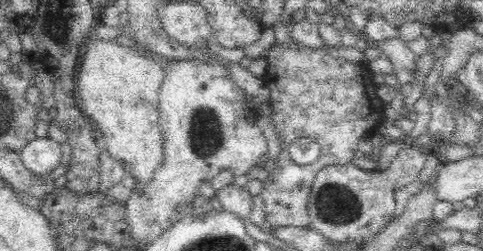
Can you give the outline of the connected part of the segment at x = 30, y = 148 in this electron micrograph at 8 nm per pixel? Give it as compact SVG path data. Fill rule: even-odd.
M37 137L20 145L18 158L26 170L36 177L52 172L60 164L60 144L49 137Z

